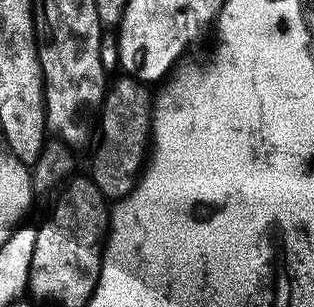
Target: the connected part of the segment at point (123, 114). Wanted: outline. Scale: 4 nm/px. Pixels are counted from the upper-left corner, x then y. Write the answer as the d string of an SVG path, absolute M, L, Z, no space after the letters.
M120 76L117 82L115 79L109 85L104 95L104 105L98 111L98 130L104 135L100 138L100 151L96 154L90 177L105 199L124 198L136 186L136 179L150 146L154 94L148 90L151 89L138 79Z

